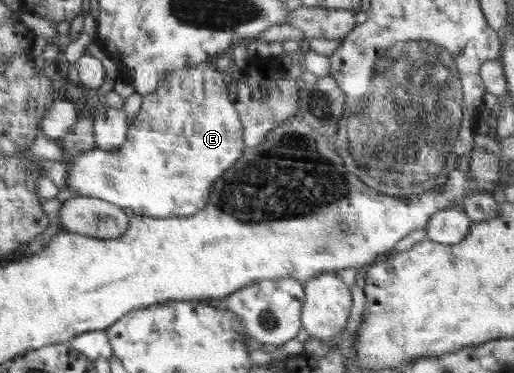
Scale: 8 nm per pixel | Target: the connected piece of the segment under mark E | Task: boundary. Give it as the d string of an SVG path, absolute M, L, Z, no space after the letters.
M207 65L189 66L178 69L175 72L169 73L166 79L159 84L153 93L148 93L142 96L142 106L139 113L135 116L133 123L130 125L130 133L127 142L115 152L107 152L101 149L93 149L92 151L83 153L77 159L68 161L69 175L67 175L67 188L73 189L80 196L97 197L105 202L117 205L121 208L130 208L135 214L145 217L165 218L172 216L195 216L198 212L202 212L209 204L209 197L214 191L214 185L222 179L222 177L234 168L234 165L241 161L245 155L245 145L243 142L243 126L240 122L239 114L234 108L233 103L227 97L227 85L225 79L221 75L221 71L215 71L213 67Z

